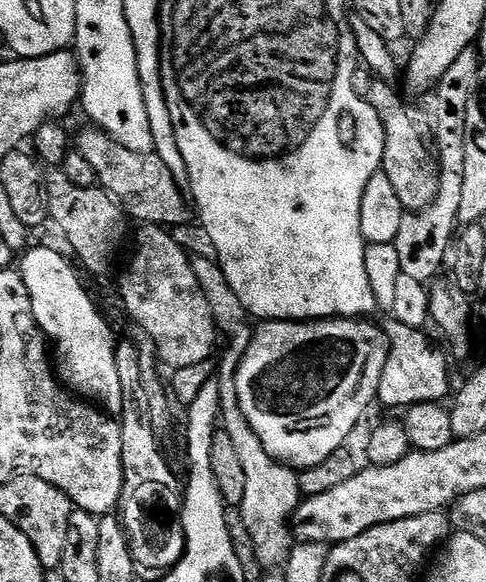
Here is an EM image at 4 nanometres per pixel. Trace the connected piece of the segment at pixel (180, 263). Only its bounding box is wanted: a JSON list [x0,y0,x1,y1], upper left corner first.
[119,224,217,369]

